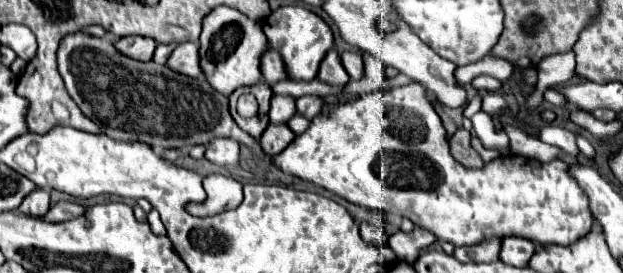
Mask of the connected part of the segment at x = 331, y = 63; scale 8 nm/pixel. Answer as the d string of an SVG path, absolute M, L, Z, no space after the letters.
M330 49L320 65L320 71L318 71L318 79L330 83L330 85L346 85L350 81L342 61L340 61L340 53L338 49Z

